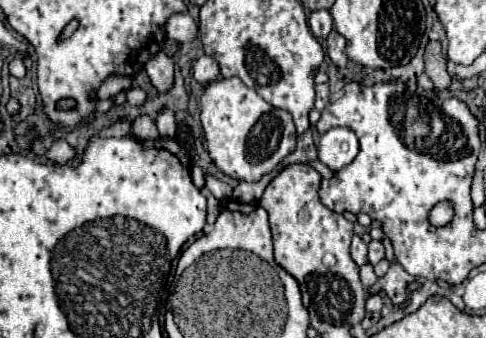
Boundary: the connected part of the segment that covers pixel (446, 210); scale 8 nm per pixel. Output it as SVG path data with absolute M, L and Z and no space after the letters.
M438 204L436 208L432 208L430 220L432 220L432 224L436 224L436 226L448 224L448 220L452 220L452 204Z

